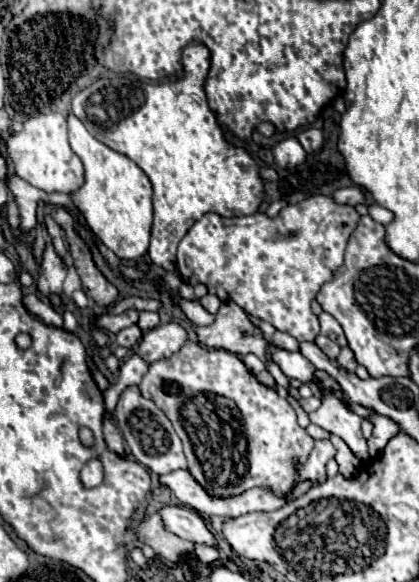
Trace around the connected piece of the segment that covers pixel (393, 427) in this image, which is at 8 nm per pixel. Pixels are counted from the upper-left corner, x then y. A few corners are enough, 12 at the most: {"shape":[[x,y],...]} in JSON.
{"shape":[[341,389],[339,397],[353,413],[373,423],[371,457],[385,449],[391,437],[403,433],[399,423],[353,403]]}

